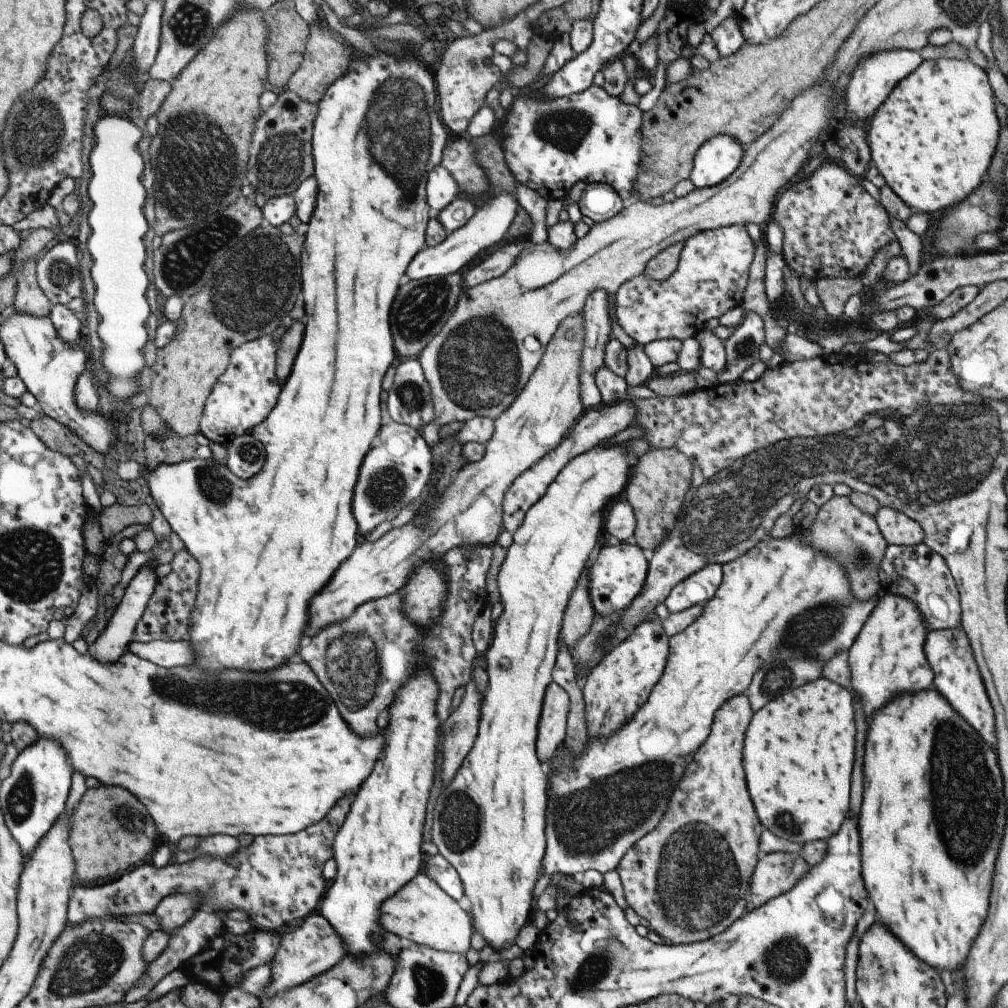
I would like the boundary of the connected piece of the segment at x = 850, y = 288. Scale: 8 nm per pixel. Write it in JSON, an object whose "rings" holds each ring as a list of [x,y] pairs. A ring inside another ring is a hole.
{"rings":[[[819,278],[816,279],[815,292],[827,316],[841,316],[843,304],[849,296],[864,296],[864,286],[858,278]]]}

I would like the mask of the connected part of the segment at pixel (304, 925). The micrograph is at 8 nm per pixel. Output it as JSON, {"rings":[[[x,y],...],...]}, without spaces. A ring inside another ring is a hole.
{"rings":[[[311,913],[300,922],[283,929],[283,938],[268,964],[271,978],[269,978],[269,984],[263,988],[261,996],[271,998],[279,992],[299,986],[315,975],[333,968],[343,956],[348,955],[347,952],[343,952],[341,940],[335,936],[335,930],[331,926],[327,926],[327,922],[321,918],[321,914]]]}

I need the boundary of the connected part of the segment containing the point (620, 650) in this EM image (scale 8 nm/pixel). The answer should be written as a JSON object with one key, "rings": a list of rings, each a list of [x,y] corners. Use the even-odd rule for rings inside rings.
{"rings":[[[657,617],[643,621],[623,642],[604,653],[601,660],[587,672],[580,684],[587,734],[591,736],[587,740],[593,740],[597,734],[615,734],[615,730],[623,722],[627,722],[631,712],[635,712],[637,706],[643,704],[649,690],[663,672],[665,658],[669,654],[667,640]]]}

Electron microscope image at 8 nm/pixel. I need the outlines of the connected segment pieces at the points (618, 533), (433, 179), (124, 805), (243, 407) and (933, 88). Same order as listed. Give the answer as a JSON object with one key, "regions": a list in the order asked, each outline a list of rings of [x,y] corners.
{"regions":[[[[623,495],[612,501],[603,512],[604,535],[619,543],[632,542],[634,514]]],[[[440,164],[431,169],[427,175],[425,193],[430,213],[436,214],[449,204],[458,192],[455,180]]],[[[99,786],[85,790],[69,816],[69,848],[75,862],[73,880],[87,884],[135,866],[153,848],[155,828],[143,806],[123,788]]],[[[267,335],[236,346],[225,372],[215,380],[200,416],[200,434],[213,443],[228,445],[234,438],[250,433],[275,406],[279,384],[275,376],[275,357],[279,340]]],[[[922,60],[867,121],[870,162],[909,208],[939,214],[967,198],[981,181],[999,136],[986,72],[969,60]]]]}

